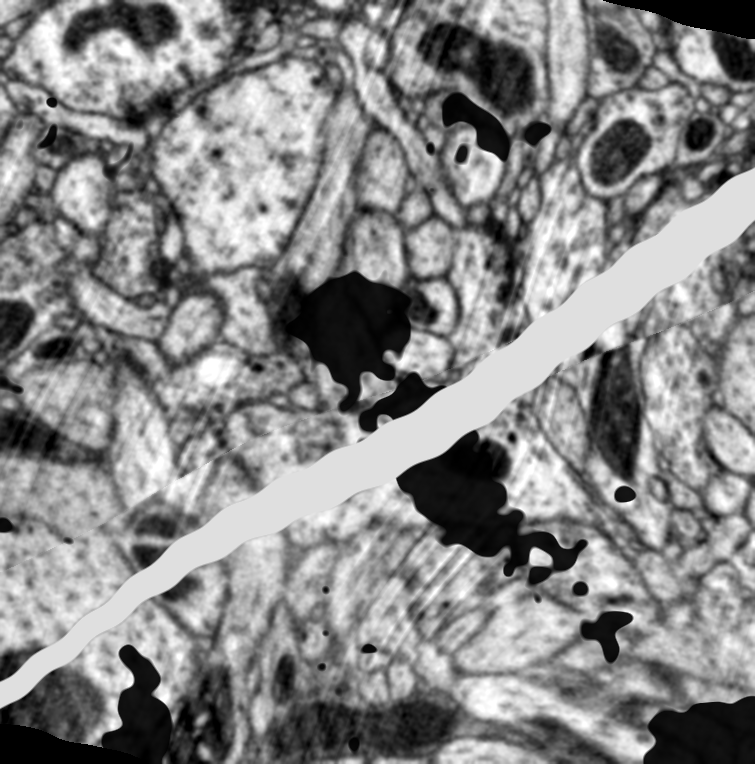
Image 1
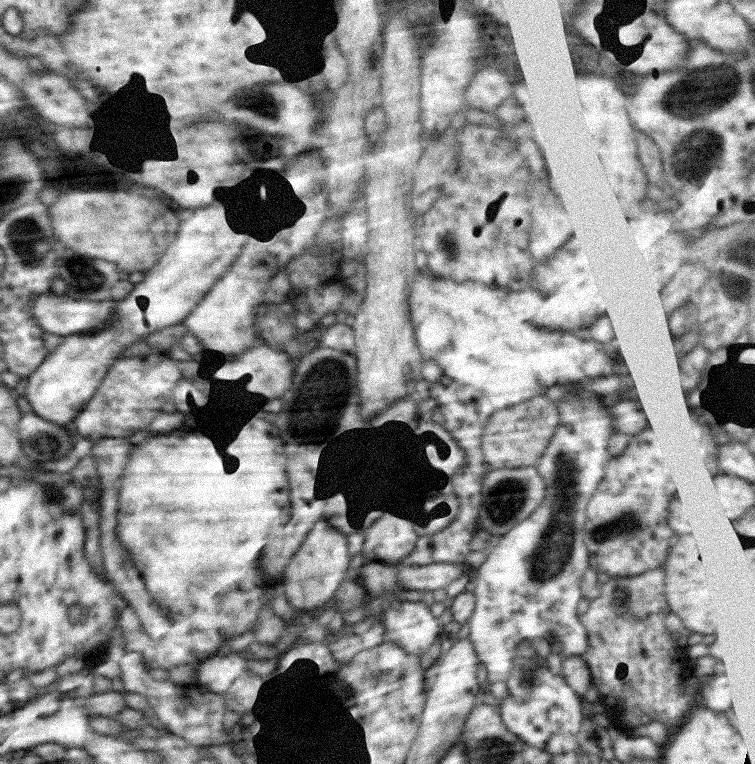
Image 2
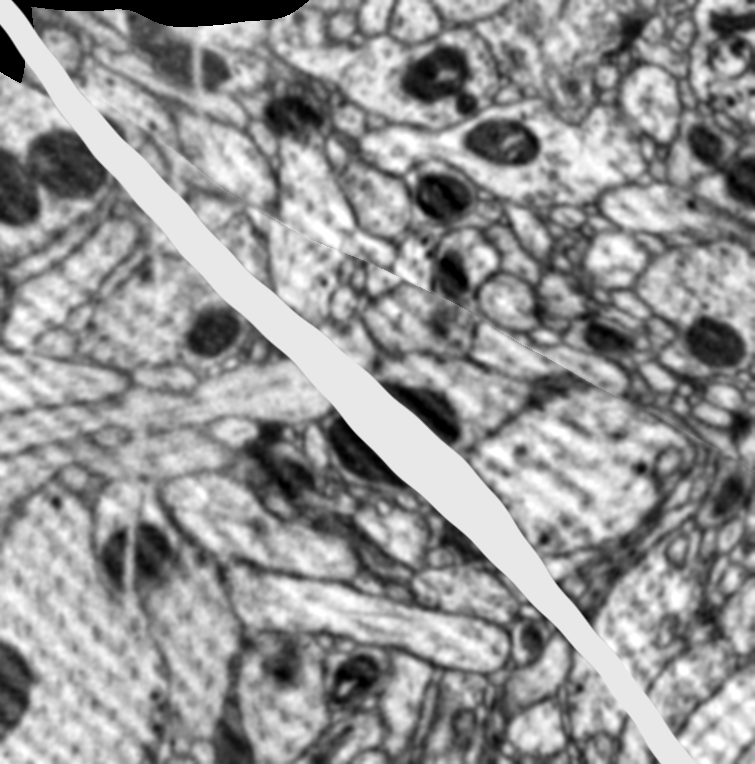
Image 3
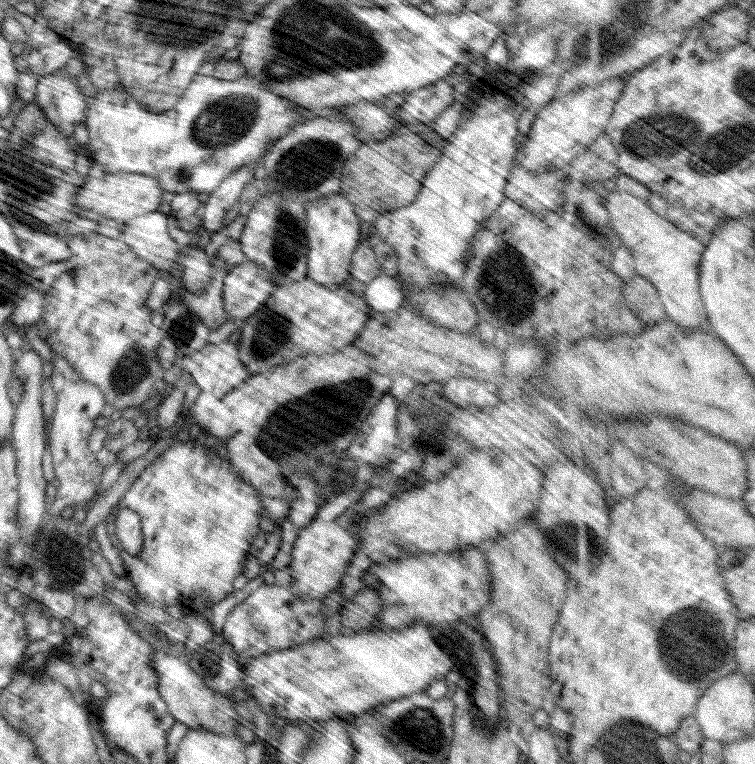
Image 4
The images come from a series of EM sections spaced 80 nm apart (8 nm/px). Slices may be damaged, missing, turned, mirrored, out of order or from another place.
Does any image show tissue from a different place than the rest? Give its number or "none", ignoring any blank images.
none

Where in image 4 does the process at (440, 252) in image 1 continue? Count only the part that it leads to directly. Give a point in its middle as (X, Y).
(244, 290)

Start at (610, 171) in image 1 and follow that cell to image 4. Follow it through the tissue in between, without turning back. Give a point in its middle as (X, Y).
(60, 101)

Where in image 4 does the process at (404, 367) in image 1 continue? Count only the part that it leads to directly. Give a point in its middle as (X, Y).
(331, 222)

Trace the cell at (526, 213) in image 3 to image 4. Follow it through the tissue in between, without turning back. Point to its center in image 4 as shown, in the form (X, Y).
(213, 213)

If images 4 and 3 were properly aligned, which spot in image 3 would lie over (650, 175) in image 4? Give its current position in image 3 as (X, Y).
(72, 216)

